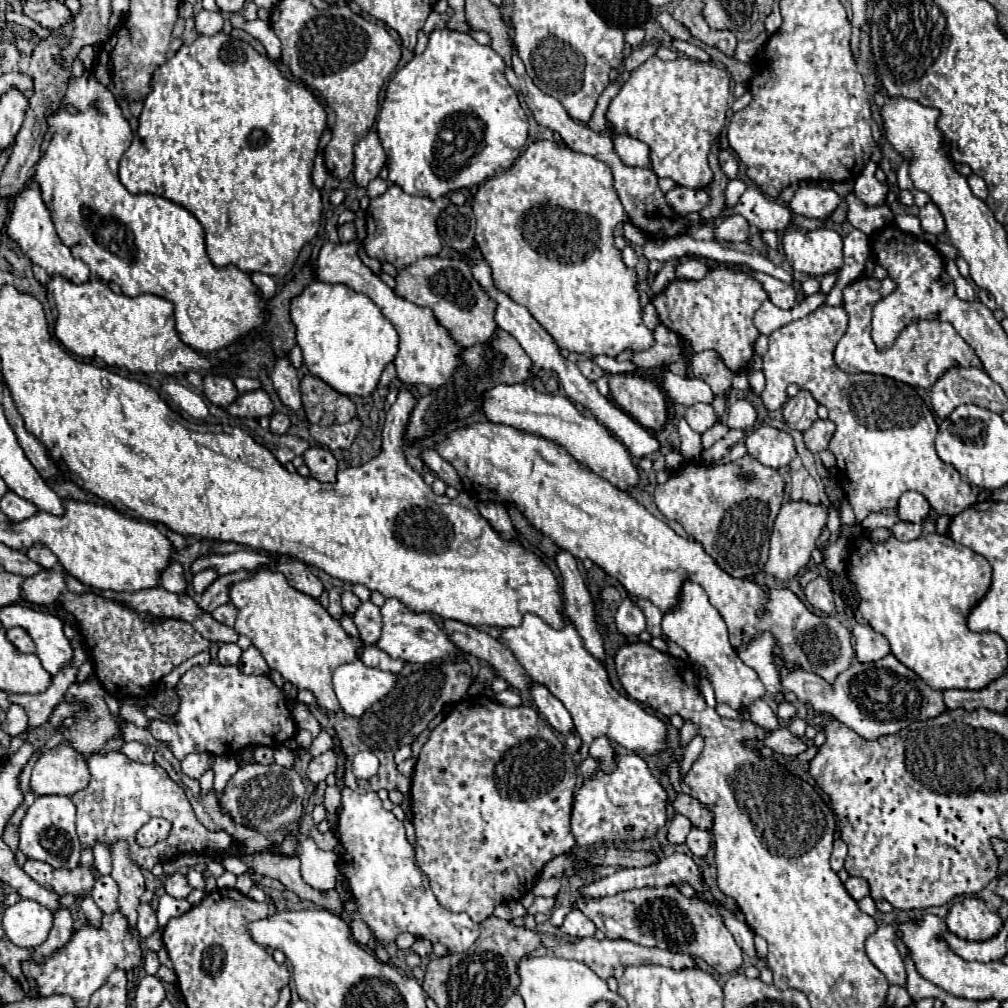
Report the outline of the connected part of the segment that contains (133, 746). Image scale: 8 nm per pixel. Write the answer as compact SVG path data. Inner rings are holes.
M129 742L129 744L123 744L121 752L123 752L127 758L137 760L137 762L153 762L153 752L151 752L147 746L139 744L139 742Z

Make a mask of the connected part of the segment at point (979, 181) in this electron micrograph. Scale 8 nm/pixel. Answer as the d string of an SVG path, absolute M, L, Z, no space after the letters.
M971 174L971 176L967 178L967 182L969 182L971 192L973 192L977 198L981 198L981 200L985 200L985 198L987 198L987 186L985 186L983 178L979 178L979 176Z

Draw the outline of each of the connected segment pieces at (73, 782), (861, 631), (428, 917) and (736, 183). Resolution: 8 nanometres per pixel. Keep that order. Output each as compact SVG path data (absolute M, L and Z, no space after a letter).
M63 742L47 750L33 766L31 790L35 796L73 796L89 784L87 760L71 744Z
M847 606L845 614L849 616L849 626L851 626L851 634L853 634L853 642L855 642L855 654L859 662L875 662L881 660L883 656L887 656L889 650L889 642L875 632L871 626L863 626L855 620L853 616L853 608Z
M347 786L343 788L343 804L341 804L339 822L337 822L337 838L345 846L345 854L341 856L341 870L349 880L349 888L357 904L357 914L369 926L377 944L381 946L391 944L403 932L409 932L419 938L427 938L431 942L441 942L451 950L451 954L465 952L475 944L475 940L479 938L479 924L475 924L463 912L453 914L445 910L437 902L435 894L431 892L423 876L423 870L415 862L415 850L405 838L403 822L399 822L393 812L383 808L377 792L353 792Z
M729 180L729 186L727 186L727 190L725 190L727 204L729 204L729 206L735 206L737 200L739 200L739 196L745 192L745 188L747 188L747 186L745 186L741 180Z

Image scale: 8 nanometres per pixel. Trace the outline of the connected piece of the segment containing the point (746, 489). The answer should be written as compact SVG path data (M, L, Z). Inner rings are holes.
M747 454L741 460L715 466L707 466L703 462L687 462L675 470L665 484L655 488L655 504L665 518L679 522L689 538L703 544L703 550L717 562L721 570L733 578L749 578L761 572L767 562L773 520L783 504L783 488L785 480L775 468L767 468Z

